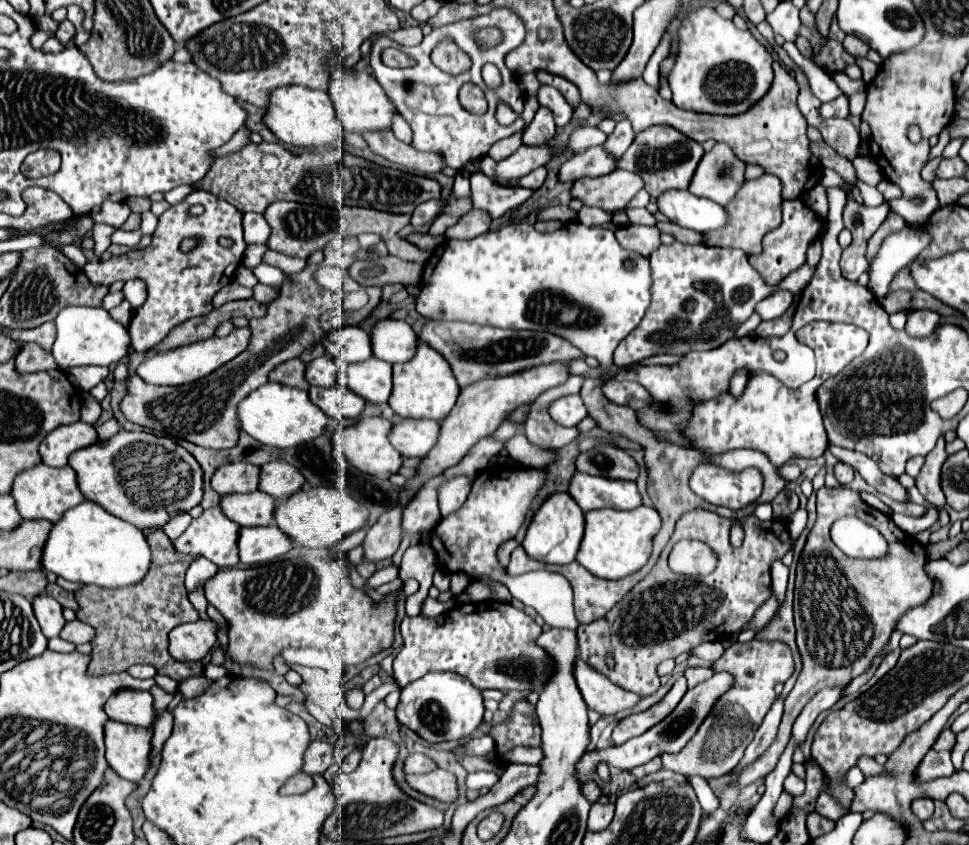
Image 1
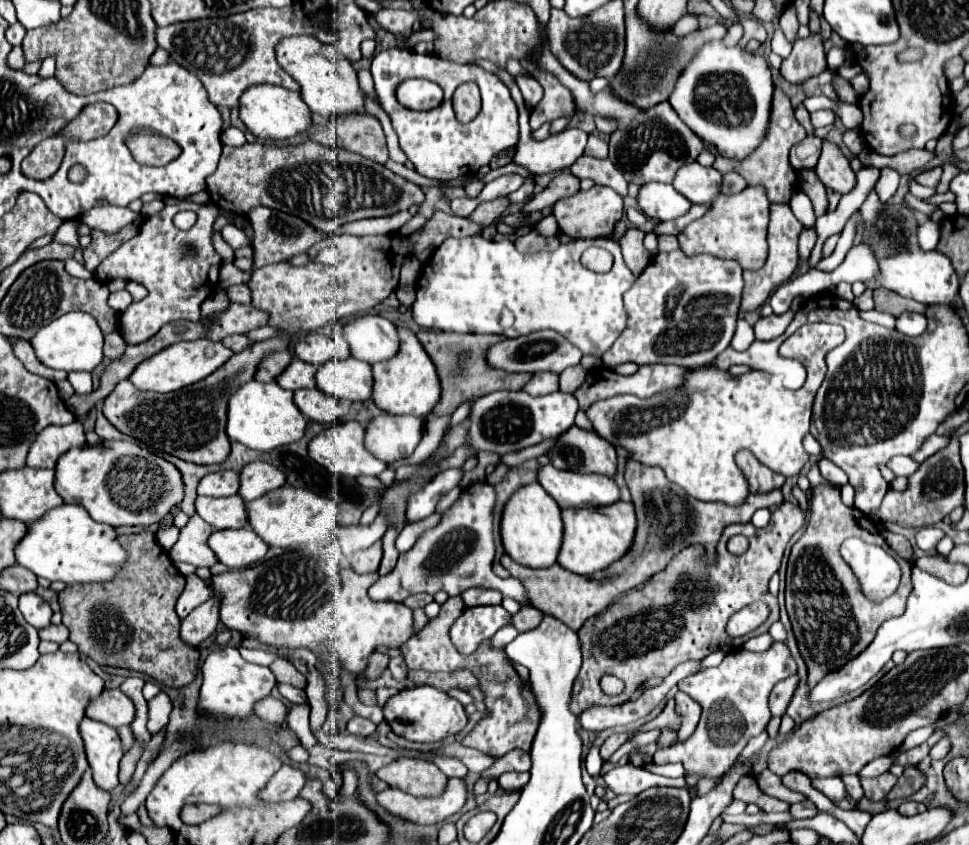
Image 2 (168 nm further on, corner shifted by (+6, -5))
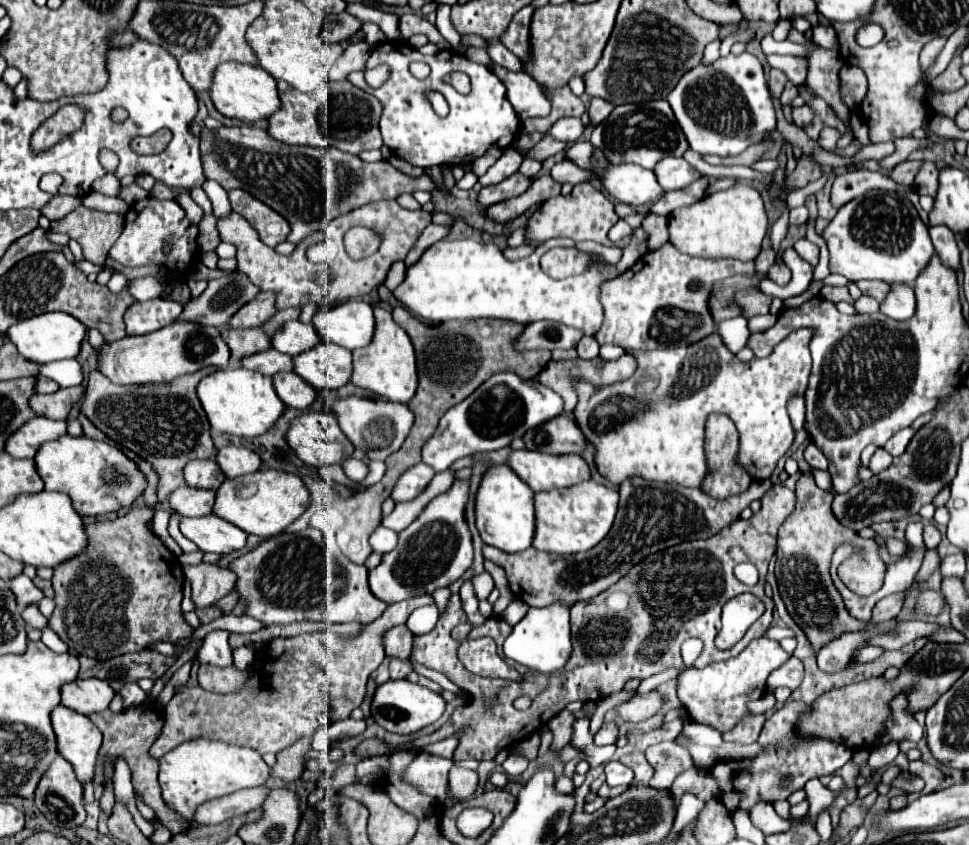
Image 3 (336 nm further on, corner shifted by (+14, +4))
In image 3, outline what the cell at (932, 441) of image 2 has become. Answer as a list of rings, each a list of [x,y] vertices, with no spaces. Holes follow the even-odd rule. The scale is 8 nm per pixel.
[[[902,429],[902,431],[898,431],[886,445],[884,445],[884,449],[892,455],[892,457],[898,457],[898,455],[902,455],[904,453],[904,449],[906,449],[906,445],[910,443],[910,439],[912,439],[912,435],[914,435],[914,431],[912,429]]]

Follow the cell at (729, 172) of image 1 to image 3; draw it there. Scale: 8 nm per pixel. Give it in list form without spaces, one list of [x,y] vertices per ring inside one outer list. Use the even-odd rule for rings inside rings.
[[[664,157],[662,161],[658,161],[658,165],[654,167],[654,175],[664,191],[684,189],[692,181],[700,179],[700,173],[690,163],[678,157]]]

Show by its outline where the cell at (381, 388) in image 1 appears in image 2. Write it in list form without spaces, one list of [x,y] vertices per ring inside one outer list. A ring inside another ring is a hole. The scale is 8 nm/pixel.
[[[346,358],[330,360],[316,372],[316,384],[322,392],[350,402],[372,400],[374,376],[368,362]]]

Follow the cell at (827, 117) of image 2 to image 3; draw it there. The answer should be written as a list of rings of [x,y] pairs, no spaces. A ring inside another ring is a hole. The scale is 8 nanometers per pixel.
[[[802,105],[802,107],[792,109],[792,123],[798,125],[798,127],[808,125],[812,121],[812,117],[814,117],[814,111],[808,105]]]

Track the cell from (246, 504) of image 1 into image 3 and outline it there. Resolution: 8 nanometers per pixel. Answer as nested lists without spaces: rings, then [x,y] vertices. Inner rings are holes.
[[[182,485],[170,493],[168,505],[174,513],[184,515],[184,517],[210,515],[212,505],[214,505],[214,491]]]

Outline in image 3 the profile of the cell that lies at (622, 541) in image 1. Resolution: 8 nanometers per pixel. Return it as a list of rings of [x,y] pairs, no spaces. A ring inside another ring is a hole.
[[[592,479],[582,481],[570,489],[552,489],[534,493],[536,529],[532,547],[556,555],[570,555],[592,549],[608,535],[614,523],[616,509],[618,509],[618,493]]]

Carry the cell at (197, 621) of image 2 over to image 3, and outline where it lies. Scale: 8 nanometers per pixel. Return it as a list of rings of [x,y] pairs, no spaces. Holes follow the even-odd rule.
[[[216,563],[184,565],[184,577],[192,585],[192,601],[196,607],[206,607],[222,599],[236,585],[236,575]]]

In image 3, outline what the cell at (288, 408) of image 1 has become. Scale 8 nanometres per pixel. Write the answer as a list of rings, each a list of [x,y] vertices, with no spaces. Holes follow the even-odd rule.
[[[244,367],[210,373],[198,383],[196,395],[206,411],[212,431],[216,433],[228,433],[238,437],[258,437],[266,433],[266,429],[270,429],[284,411],[282,401],[274,393],[272,377],[254,373]]]

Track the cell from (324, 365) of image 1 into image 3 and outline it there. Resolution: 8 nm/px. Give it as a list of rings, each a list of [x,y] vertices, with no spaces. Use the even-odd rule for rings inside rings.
[[[266,349],[260,353],[254,353],[250,357],[244,357],[240,361],[242,367],[264,373],[264,375],[274,375],[278,371],[292,371],[292,357],[278,353],[276,349]]]

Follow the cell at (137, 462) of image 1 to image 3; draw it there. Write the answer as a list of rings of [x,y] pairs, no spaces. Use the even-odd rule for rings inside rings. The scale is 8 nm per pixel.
[[[64,435],[60,439],[44,443],[38,449],[34,463],[46,489],[66,493],[80,515],[102,515],[132,507],[132,503],[142,495],[142,489],[146,485],[144,475],[122,451],[118,451],[110,443],[94,441],[84,435]]]

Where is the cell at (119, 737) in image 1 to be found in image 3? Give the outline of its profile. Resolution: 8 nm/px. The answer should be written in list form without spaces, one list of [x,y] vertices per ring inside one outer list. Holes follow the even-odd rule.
[[[64,705],[52,709],[50,721],[56,733],[58,753],[74,767],[78,781],[90,781],[102,745],[102,733],[98,733],[98,727],[86,715],[66,709]]]

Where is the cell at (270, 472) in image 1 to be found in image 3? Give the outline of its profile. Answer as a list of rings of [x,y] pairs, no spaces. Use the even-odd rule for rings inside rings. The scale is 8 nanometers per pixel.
[[[226,445],[226,447],[218,449],[216,463],[220,465],[222,473],[230,479],[258,471],[262,465],[260,457],[254,451],[250,451],[246,447],[236,447],[236,445]]]

